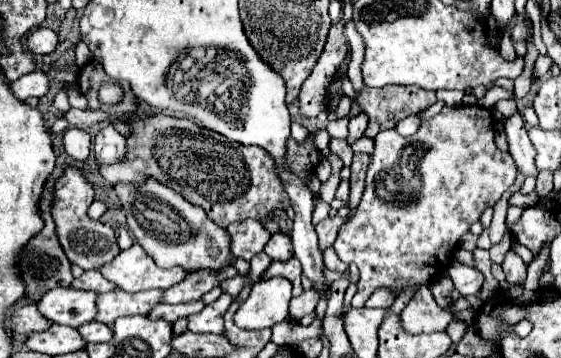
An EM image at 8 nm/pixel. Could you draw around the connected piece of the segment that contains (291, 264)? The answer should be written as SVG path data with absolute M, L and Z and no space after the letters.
M290 258L286 262L272 262L270 268L266 270L264 278L274 278L274 276L282 276L282 278L290 280L294 286L294 296L300 296L304 292L302 284L300 284L302 268L300 268L300 262L296 258Z

